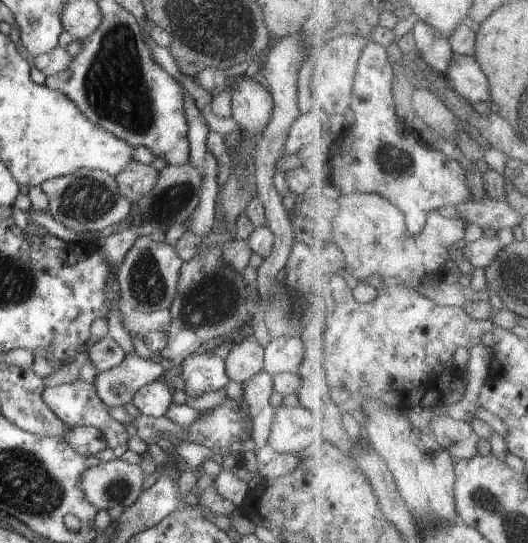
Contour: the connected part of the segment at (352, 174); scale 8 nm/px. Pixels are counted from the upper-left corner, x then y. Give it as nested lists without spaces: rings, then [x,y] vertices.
[[[370,42],[357,71],[351,116],[333,144],[322,153],[322,188],[341,195],[383,195],[407,213],[409,235],[421,235],[435,209],[467,203],[475,195],[464,165],[421,141],[411,131],[412,125],[397,115],[395,75],[389,48]]]

